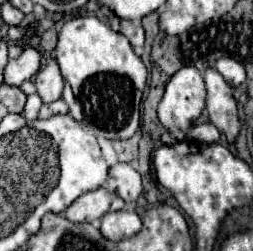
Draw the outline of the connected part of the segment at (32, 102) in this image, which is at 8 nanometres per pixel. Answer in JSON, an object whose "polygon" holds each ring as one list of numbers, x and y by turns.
{"polygon":[[31,94,29,98,27,98,27,104,25,104,25,110,23,110,23,114,25,114,25,118,27,120,35,120,37,118,37,112,39,112,39,108,41,108,41,98,39,98,39,94]]}

